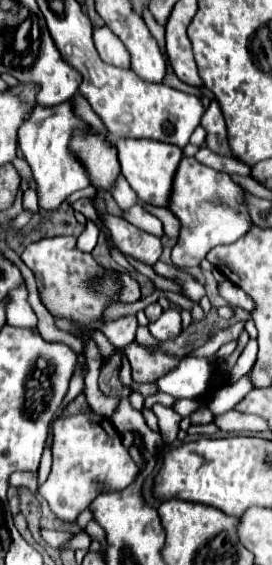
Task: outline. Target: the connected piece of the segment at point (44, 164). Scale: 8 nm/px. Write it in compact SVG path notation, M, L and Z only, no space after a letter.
M65 101L61 105L55 105L53 109L51 107L35 107L31 119L25 121L19 129L19 149L21 149L27 165L31 167L31 175L37 183L37 189L35 189L37 191L37 203L45 211L59 209L59 205L71 193L85 189L89 185L85 169L67 149L73 131L77 127L83 129L83 125L87 125L87 123L73 115L71 101Z

